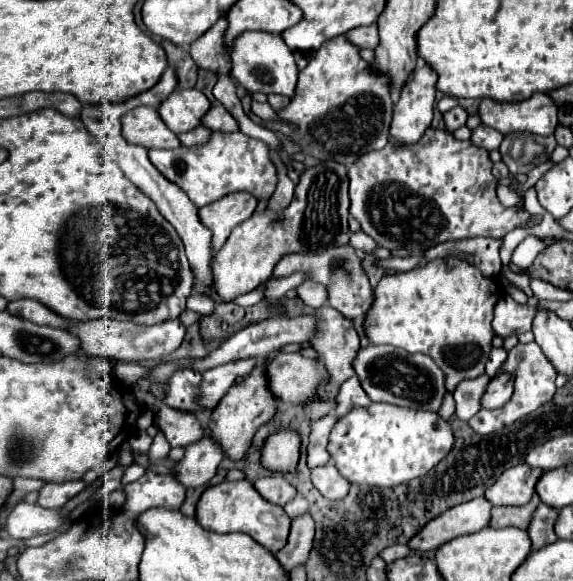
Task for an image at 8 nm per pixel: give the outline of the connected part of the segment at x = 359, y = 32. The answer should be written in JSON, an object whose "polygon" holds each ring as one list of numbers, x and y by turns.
{"polygon":[[371,23,367,27,357,27,355,31,349,31,345,35,347,35,347,39,351,39,361,49,375,49,379,45,377,23]]}

